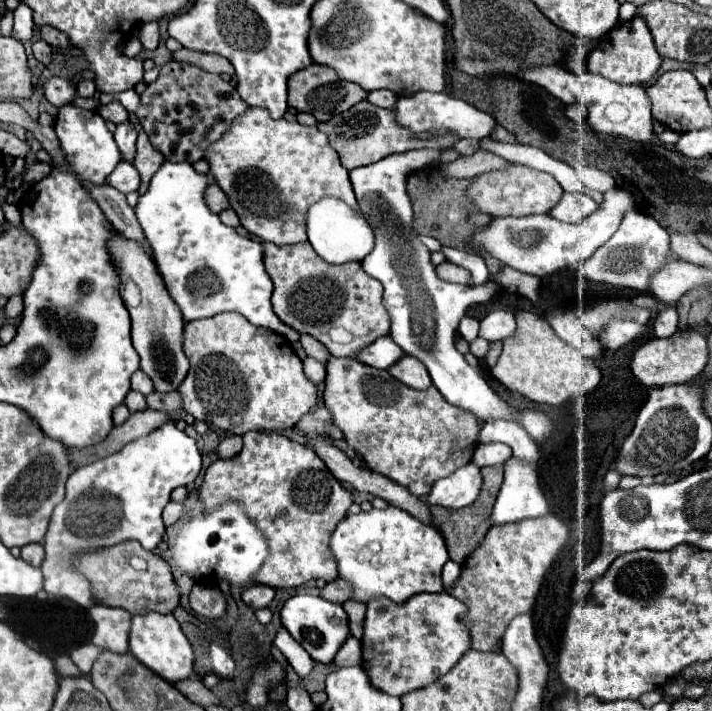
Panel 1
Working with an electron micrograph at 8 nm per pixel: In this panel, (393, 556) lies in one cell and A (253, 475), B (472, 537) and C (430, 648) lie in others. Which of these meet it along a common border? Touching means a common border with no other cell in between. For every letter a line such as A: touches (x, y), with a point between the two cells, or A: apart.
A: touches (329, 544)
B: touches (443, 539)
C: touches (407, 599)

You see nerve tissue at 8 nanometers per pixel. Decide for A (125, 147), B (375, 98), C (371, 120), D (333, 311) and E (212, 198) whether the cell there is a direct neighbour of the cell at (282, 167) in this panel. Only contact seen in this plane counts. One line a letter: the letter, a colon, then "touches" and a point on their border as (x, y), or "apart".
A: apart
B: apart
C: touches (333, 148)
D: touches (282, 244)
E: touches (224, 192)

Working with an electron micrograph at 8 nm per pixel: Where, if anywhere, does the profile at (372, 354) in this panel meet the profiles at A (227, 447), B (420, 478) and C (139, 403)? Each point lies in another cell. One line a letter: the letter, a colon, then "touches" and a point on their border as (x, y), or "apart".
A: apart
B: touches (369, 364)
C: apart

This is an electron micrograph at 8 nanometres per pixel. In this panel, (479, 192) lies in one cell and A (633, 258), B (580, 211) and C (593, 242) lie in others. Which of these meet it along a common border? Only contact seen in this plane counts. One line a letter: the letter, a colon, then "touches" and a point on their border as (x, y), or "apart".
A: apart
B: touches (557, 203)
C: touches (520, 216)

